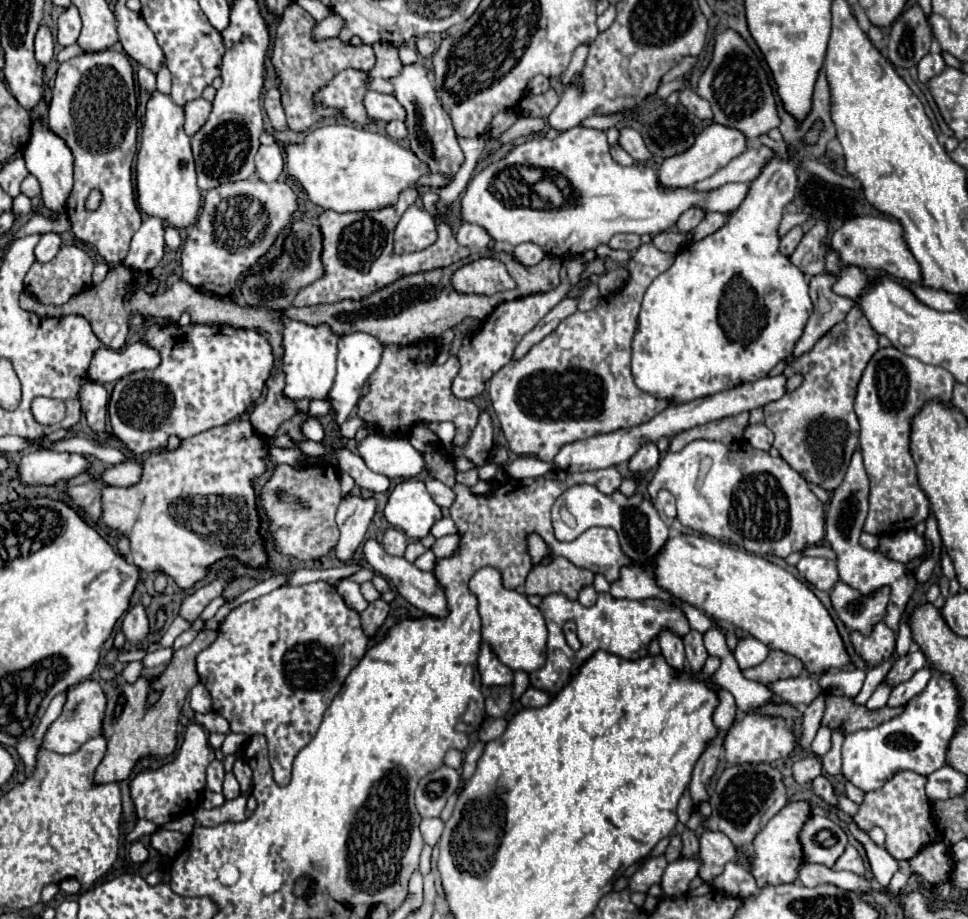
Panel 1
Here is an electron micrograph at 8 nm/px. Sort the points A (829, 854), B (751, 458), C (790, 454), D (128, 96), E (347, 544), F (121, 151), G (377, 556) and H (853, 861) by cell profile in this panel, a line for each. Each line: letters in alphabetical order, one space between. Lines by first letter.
A
B
C
D F
E
G
H

